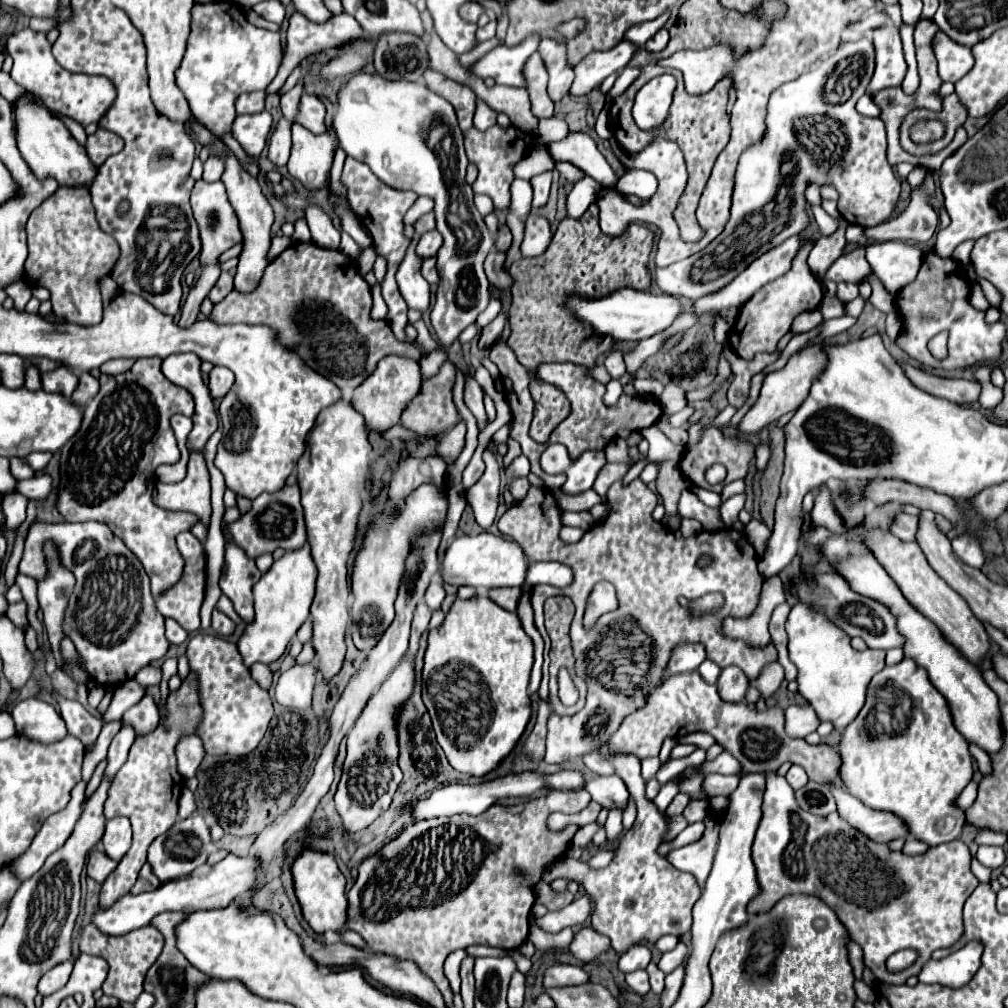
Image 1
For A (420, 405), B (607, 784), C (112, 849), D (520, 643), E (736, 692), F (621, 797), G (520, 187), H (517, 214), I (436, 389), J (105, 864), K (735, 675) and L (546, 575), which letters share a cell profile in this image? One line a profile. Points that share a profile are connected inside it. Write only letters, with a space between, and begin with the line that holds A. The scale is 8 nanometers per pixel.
A I
B F
C
D
E K
G H
J
L

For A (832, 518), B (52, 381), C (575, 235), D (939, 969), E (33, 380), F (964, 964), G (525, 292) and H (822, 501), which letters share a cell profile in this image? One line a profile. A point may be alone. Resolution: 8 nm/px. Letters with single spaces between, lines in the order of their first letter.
A H
B
C G
D F
E

